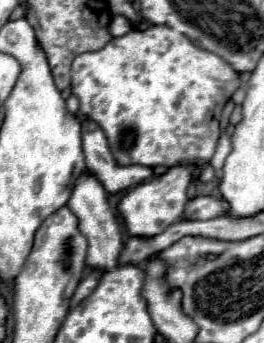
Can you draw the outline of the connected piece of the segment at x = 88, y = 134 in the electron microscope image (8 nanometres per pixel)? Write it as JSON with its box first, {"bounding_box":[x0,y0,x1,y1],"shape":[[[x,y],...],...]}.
{"bounding_box":[81,116,153,194],"shape":[[[81,116],[81,124],[83,124],[83,154],[87,160],[87,168],[97,176],[97,180],[105,186],[107,192],[115,194],[125,188],[133,188],[153,176],[153,170],[147,166],[117,164],[103,130],[85,116]]]}

